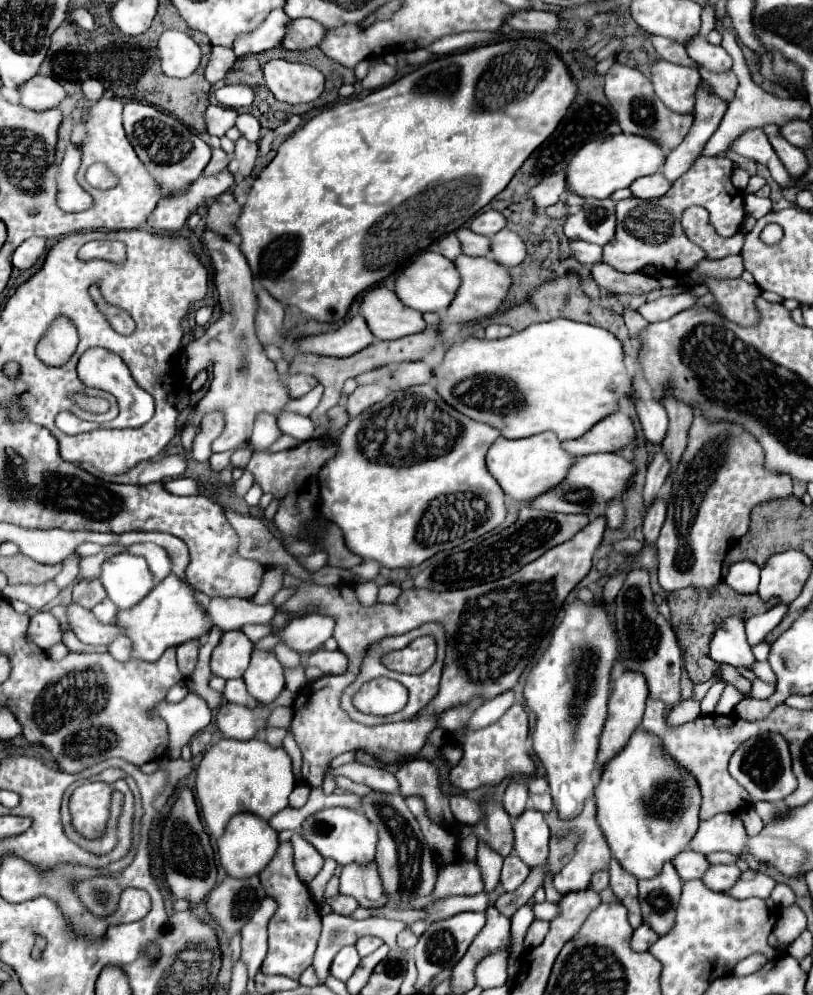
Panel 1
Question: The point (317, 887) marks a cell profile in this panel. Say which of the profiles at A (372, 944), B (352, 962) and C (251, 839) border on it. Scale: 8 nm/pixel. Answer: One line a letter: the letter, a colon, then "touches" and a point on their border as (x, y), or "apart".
A: apart
B: apart
C: apart

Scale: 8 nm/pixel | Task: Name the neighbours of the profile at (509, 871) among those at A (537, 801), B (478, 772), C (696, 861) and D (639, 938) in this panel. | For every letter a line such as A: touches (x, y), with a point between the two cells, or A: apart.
A: apart
B: apart
C: apart
D: apart

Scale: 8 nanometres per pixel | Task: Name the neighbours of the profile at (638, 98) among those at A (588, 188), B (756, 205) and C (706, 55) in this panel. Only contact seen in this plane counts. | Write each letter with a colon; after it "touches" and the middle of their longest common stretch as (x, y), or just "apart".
A: touches (647, 137)
B: apart
C: apart

